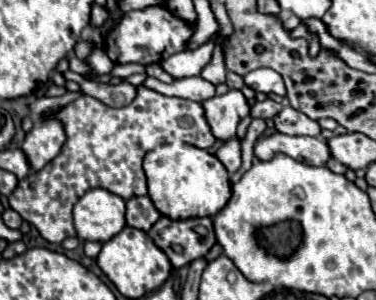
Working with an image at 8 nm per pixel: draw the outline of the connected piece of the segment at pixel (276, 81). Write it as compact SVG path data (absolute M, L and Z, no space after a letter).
M255 69L245 75L245 85L251 87L253 91L261 93L275 93L275 95L285 95L285 83L281 75L273 69Z

